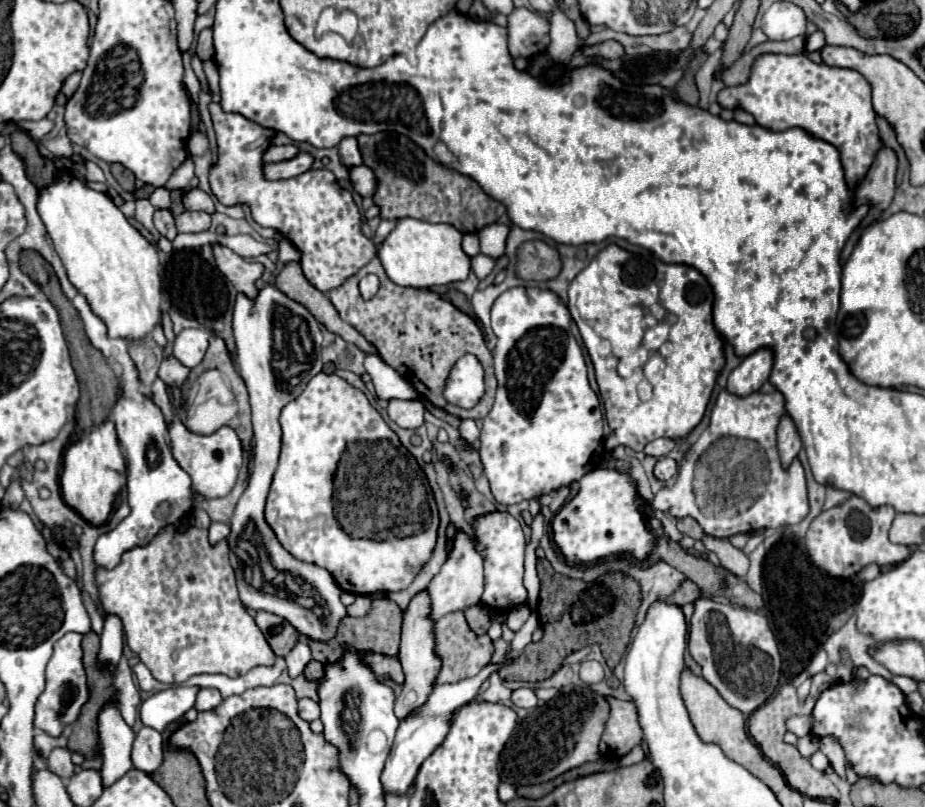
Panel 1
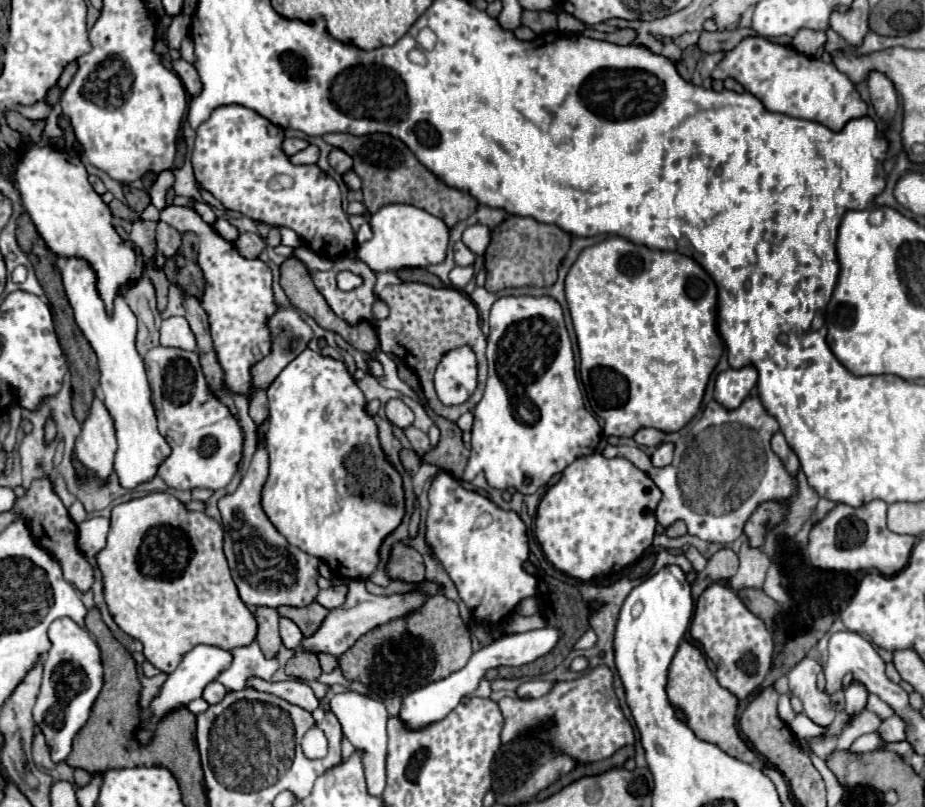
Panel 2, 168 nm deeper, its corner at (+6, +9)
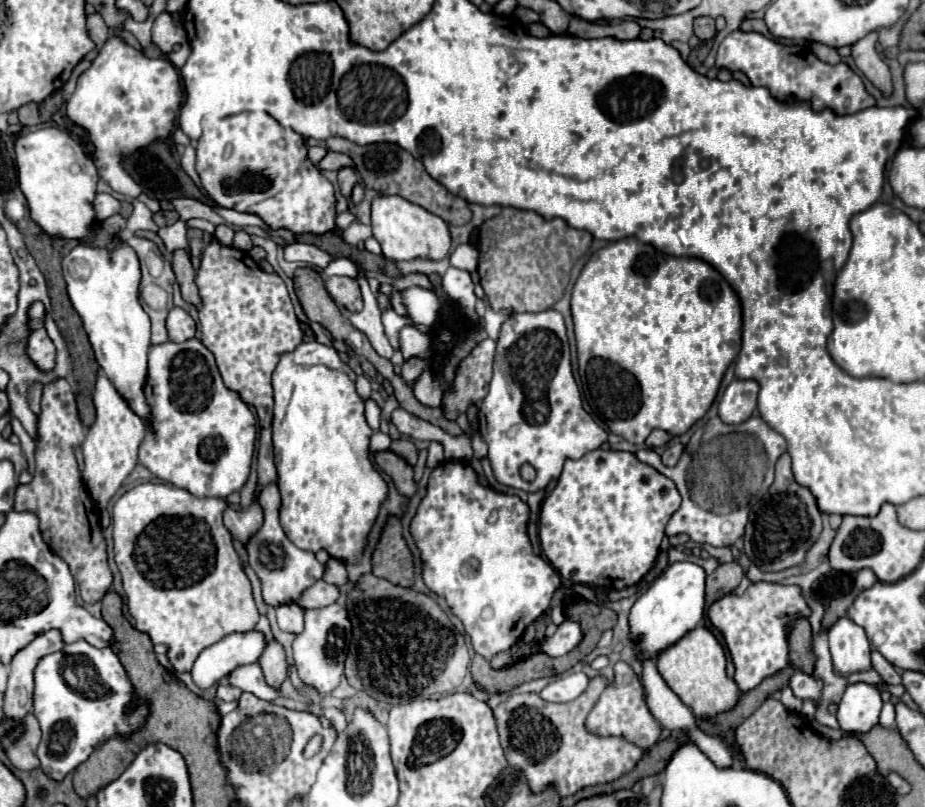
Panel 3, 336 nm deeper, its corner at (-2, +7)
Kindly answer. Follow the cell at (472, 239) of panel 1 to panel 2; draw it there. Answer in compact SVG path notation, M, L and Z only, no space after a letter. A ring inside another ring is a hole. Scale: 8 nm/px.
M455 242L453 250L455 250L455 262L457 262L457 266L469 266L469 264L475 262L475 254L463 242Z

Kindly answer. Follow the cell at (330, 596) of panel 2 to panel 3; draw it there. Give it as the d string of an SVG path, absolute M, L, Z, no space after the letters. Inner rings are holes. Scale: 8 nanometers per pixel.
M317 580L311 588L307 588L307 590L299 596L297 604L299 604L301 608L323 608L323 606L329 606L329 604L337 602L339 596L341 596L341 592L337 590L337 586L327 584L327 582L323 582L323 580Z

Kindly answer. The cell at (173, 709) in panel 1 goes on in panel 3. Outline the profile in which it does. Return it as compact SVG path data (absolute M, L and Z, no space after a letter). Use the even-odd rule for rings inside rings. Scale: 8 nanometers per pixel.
M233 632L221 638L217 644L205 648L193 664L193 680L199 688L209 688L225 678L237 664L257 662L267 642L263 632Z

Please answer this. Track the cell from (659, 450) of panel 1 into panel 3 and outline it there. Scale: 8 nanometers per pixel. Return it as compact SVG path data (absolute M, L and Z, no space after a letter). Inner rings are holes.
M653 430L649 434L649 438L645 440L645 446L647 448L661 448L661 446L667 446L671 442L671 434L667 434L665 430Z

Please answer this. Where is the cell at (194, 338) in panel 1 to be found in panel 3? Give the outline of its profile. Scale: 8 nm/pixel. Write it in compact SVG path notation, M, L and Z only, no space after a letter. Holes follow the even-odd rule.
M173 306L167 316L167 332L169 332L169 340L185 342L195 336L195 322L183 308Z

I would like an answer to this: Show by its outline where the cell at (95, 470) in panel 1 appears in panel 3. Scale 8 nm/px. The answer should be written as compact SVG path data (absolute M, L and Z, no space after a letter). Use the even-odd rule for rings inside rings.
M99 376L93 392L93 404L97 410L97 418L93 426L87 432L87 438L83 442L83 482L89 488L93 500L99 508L105 508L107 502L113 498L113 494L119 490L123 480L129 476L129 472L137 464L137 448L145 436L143 420L131 410L129 402L117 392L113 382L107 376Z

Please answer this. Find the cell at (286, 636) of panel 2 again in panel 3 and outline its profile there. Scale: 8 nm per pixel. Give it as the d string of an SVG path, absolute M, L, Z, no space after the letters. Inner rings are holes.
M291 602L291 604L281 604L275 610L277 610L277 622L281 630L293 632L293 634L301 632L303 628L303 608L301 606Z

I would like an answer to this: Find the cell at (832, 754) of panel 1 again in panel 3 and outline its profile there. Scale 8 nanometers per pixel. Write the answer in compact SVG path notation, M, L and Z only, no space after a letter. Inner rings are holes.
M793 672L793 678L789 678L789 686L793 694L801 700L813 700L817 702L821 698L821 682L815 680L815 676L805 676L803 672Z

